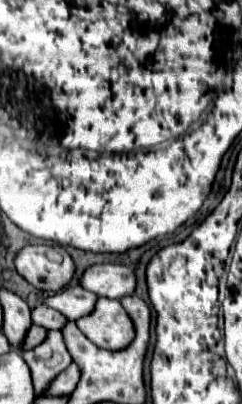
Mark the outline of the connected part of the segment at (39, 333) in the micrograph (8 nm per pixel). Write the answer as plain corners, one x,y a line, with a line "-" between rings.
32,325
32,327
28,329
28,333
26,333
26,337
24,337
24,343
22,343
22,347
18,349
18,353
28,351
28,349
34,349
36,345
40,345
40,341
44,341
44,337
46,337
46,329
44,329
44,327
38,327
38,325

